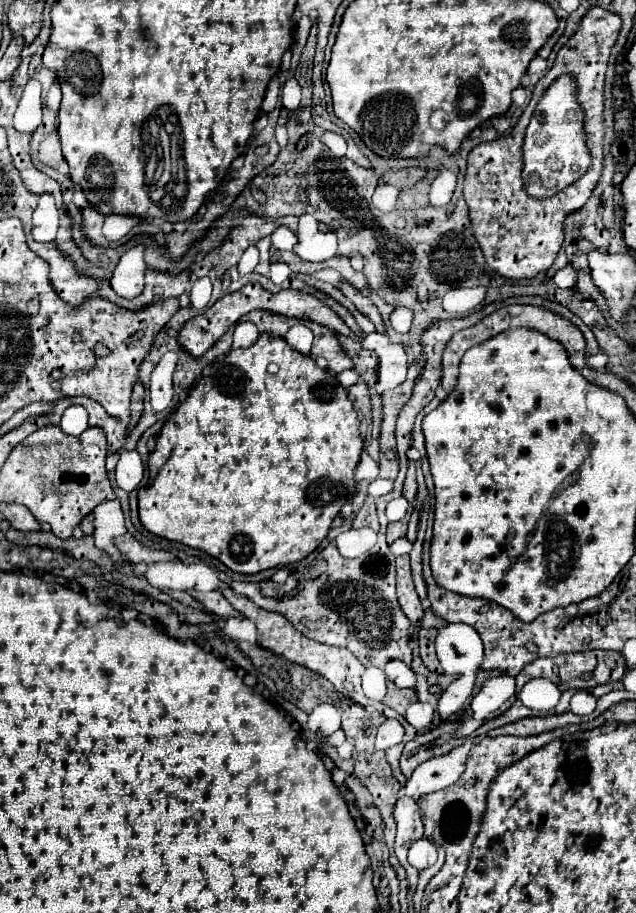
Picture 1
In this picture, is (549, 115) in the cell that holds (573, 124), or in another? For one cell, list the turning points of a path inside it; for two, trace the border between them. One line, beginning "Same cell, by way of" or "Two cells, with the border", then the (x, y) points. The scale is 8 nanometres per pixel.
Same cell, by way of (558, 128)

